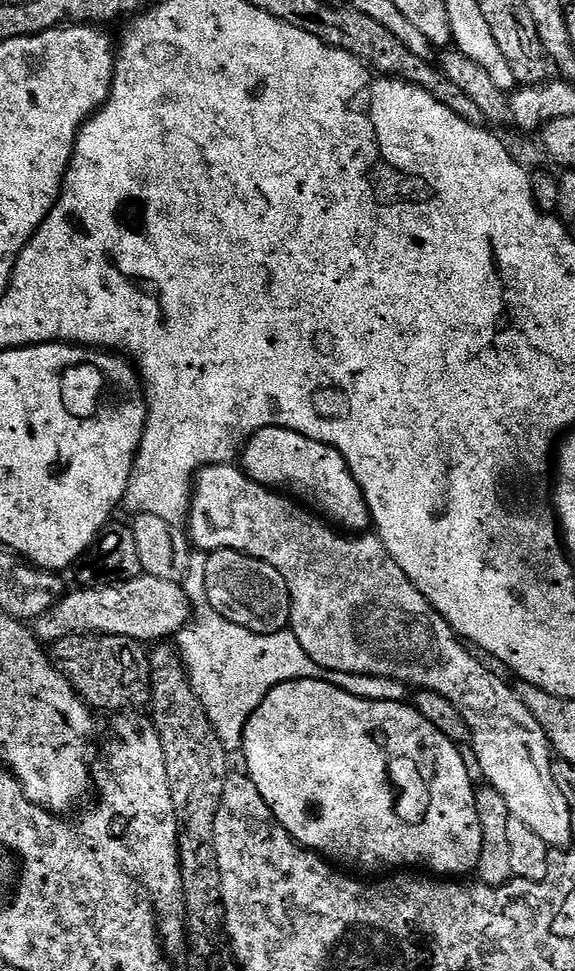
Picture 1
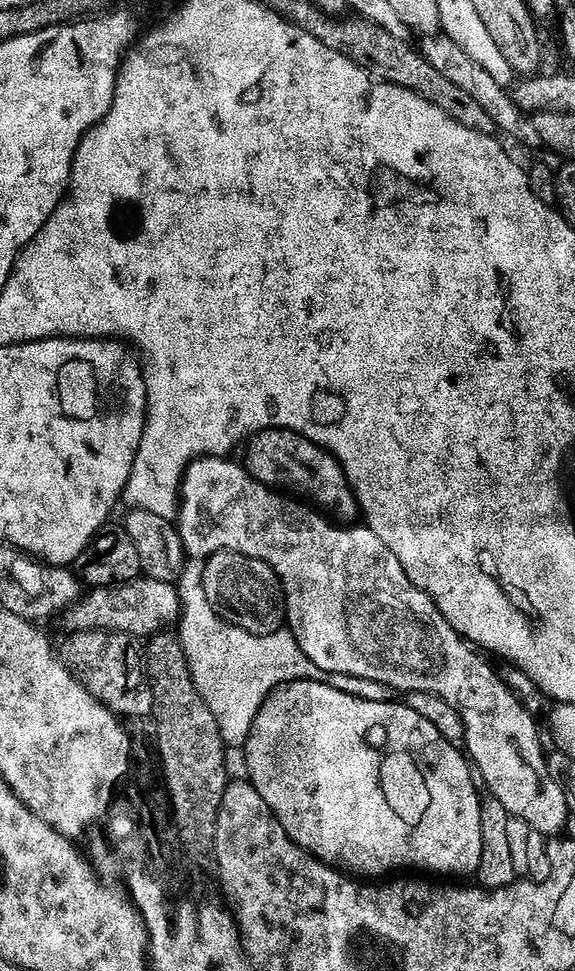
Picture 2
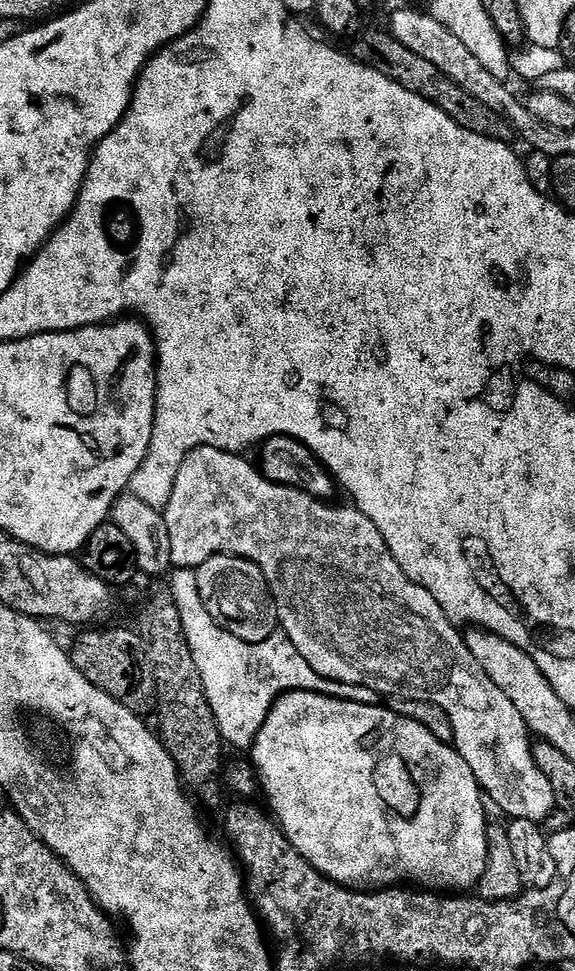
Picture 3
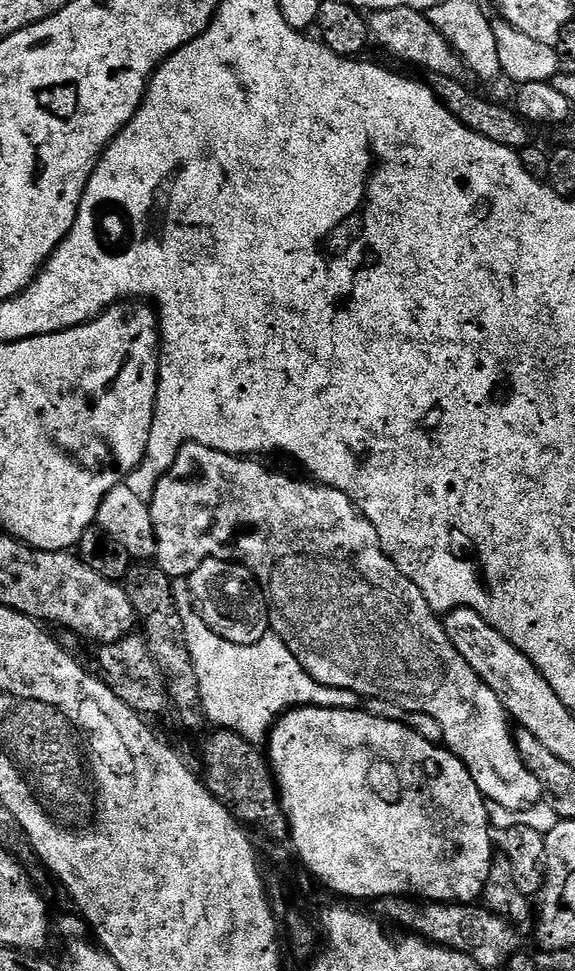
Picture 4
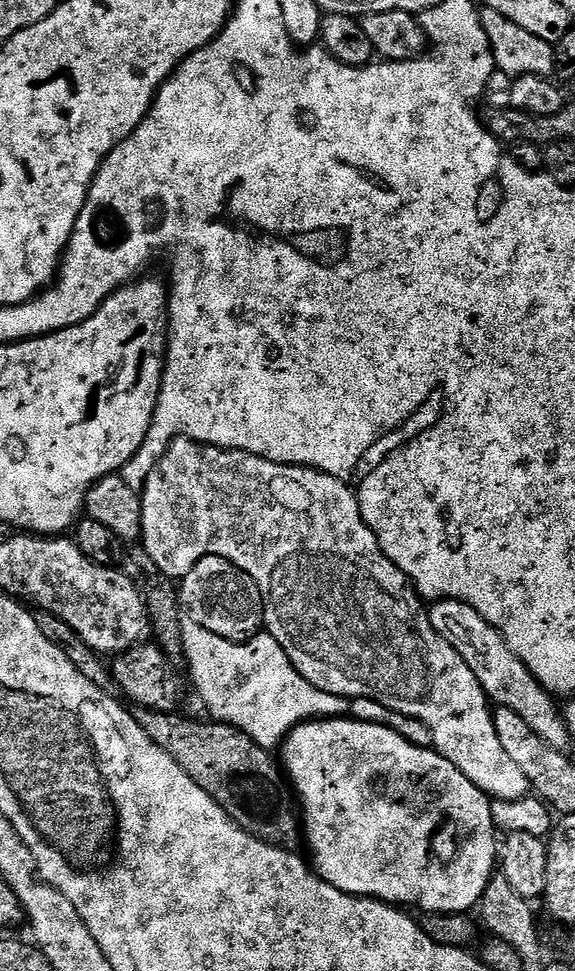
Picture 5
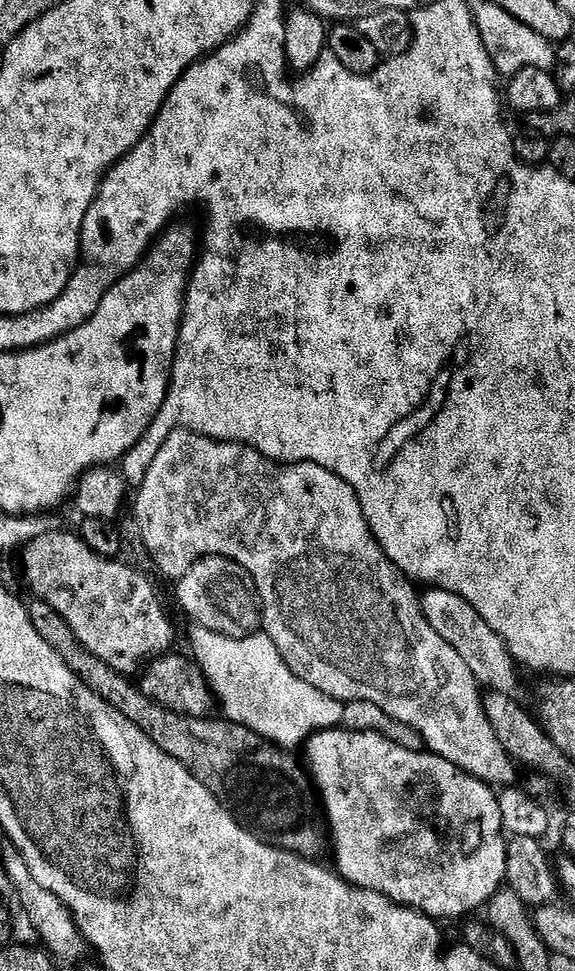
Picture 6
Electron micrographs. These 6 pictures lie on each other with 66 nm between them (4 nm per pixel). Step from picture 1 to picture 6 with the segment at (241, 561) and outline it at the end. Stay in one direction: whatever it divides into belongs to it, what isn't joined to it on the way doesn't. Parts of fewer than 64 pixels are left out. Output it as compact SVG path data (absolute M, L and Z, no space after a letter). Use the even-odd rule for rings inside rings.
M206 556L197 559L186 570L186 574L181 580L175 581L176 600L180 603L180 608L199 627L206 630L214 630L223 636L235 636L243 638L251 636L254 632L261 631L262 628L262 601L260 593L256 591L254 578L242 566L238 566L232 560L227 560L225 556Z

